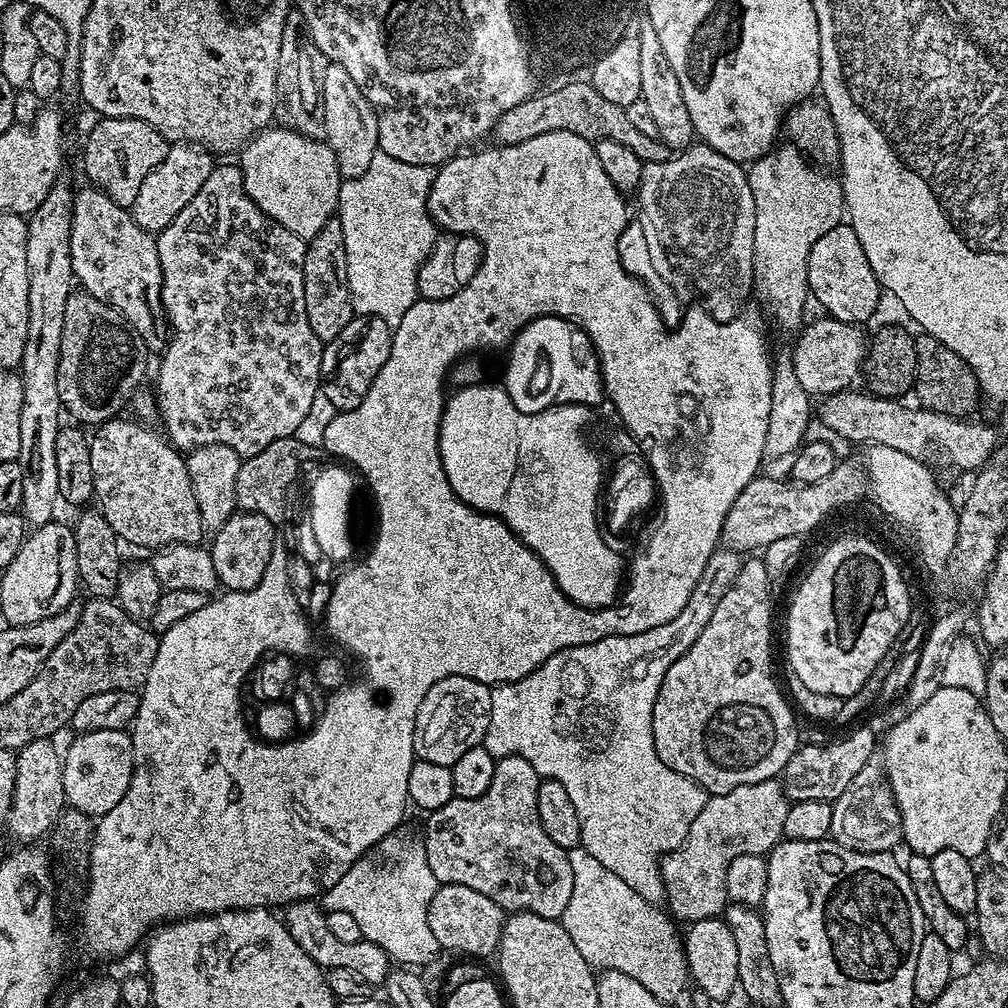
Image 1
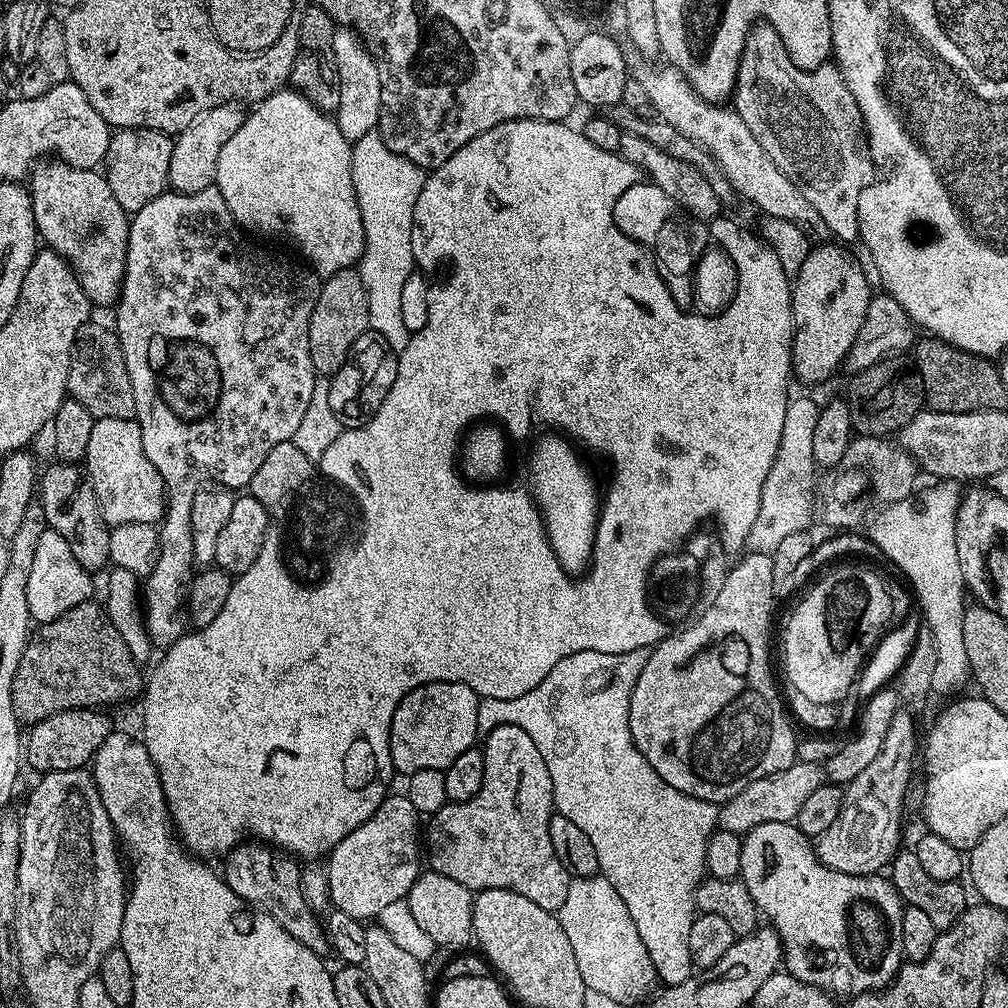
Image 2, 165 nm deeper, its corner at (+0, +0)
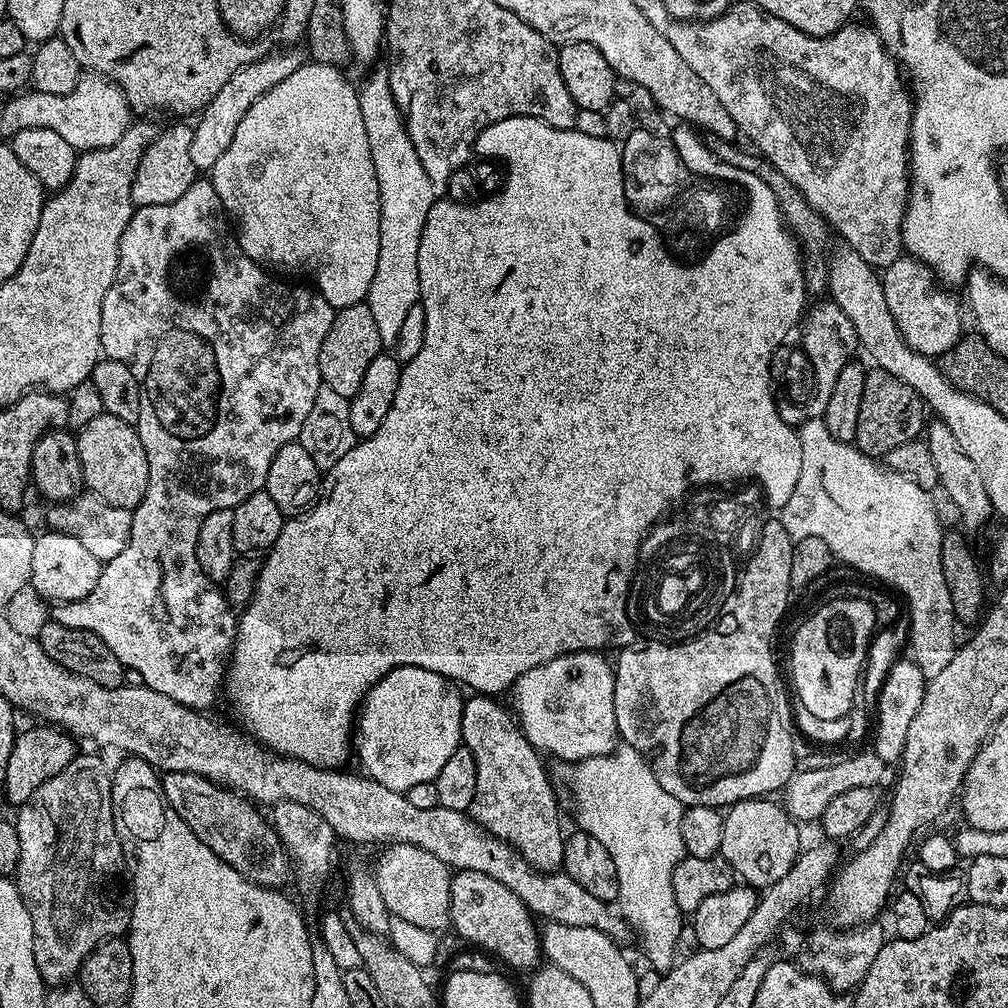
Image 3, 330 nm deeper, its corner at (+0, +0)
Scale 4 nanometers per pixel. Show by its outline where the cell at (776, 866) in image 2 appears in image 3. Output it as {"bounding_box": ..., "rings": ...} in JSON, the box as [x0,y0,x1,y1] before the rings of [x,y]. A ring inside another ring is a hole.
{"bounding_box":[719,798,802,890],"rings":[[[772,798],[740,800],[723,813],[722,846],[719,855],[730,862],[733,873],[745,885],[763,890],[778,882],[792,867],[802,851],[801,825]]]}

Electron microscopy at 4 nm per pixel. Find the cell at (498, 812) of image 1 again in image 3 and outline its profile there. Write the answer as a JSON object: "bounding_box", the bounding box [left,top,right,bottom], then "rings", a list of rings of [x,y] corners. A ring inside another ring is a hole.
{"bounding_box":[460,694,566,872],"rings":[[[472,694],[469,697],[464,700],[460,739],[463,747],[469,748],[474,754],[474,766],[478,770],[478,786],[470,809],[472,819],[489,834],[509,844],[519,856],[530,862],[532,868],[539,872],[557,871],[564,862],[566,836],[563,831],[560,833],[560,808],[556,805],[556,792],[548,781],[541,753],[524,737],[513,713],[507,707],[504,709],[499,699],[483,694]]]}

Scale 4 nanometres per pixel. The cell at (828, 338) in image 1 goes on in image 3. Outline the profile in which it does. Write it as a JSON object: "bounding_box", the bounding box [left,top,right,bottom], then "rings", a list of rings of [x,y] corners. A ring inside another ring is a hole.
{"bounding_box":[882,254,962,358],"rings":[[[902,254],[890,267],[883,269],[882,279],[886,306],[890,306],[890,314],[894,314],[902,338],[915,352],[939,358],[957,344],[962,335],[960,304],[950,293],[943,292],[948,290],[938,286],[938,281],[928,265],[917,260],[915,256]]]}

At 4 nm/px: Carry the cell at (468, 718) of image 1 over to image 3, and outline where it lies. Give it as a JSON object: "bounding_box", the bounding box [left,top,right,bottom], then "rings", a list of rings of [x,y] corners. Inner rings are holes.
{"bounding_box":[354,666,464,793],"rings":[[[402,666],[401,668],[392,668],[387,674],[379,680],[373,688],[365,695],[358,709],[358,731],[354,736],[354,748],[360,751],[360,764],[368,779],[377,780],[386,790],[406,793],[412,786],[421,785],[436,781],[438,773],[442,770],[442,765],[450,759],[450,754],[462,746],[460,735],[462,734],[462,710],[464,709],[464,700],[455,692],[457,689],[450,683],[448,677],[434,670],[422,670],[422,666]]]}

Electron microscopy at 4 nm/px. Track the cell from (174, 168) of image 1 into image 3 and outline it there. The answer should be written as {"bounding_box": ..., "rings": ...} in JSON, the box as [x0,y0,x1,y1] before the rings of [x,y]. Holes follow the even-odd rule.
{"bounding_box":[190,46,305,170],"rings":[[[284,46],[281,52],[261,55],[260,59],[250,62],[250,66],[242,66],[242,70],[230,74],[226,86],[222,86],[222,90],[218,90],[218,94],[214,94],[204,111],[199,113],[197,120],[200,121],[195,121],[190,138],[190,162],[194,162],[198,170],[211,170],[218,158],[226,154],[226,146],[230,146],[234,130],[238,130],[238,122],[246,118],[246,110],[250,110],[250,106],[254,106],[254,102],[258,102],[262,94],[274,90],[274,86],[278,86],[282,78],[290,78],[294,70],[305,64],[305,53],[301,49],[300,52],[296,46]]]}

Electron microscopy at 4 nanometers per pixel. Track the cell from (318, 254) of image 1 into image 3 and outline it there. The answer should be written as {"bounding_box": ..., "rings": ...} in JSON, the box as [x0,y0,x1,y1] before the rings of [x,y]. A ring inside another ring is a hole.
{"bounding_box":[318,303,381,398],"rings":[[[367,303],[339,309],[331,330],[322,342],[318,358],[323,387],[327,388],[333,397],[351,398],[354,394],[358,394],[358,386],[362,386],[362,377],[370,367],[370,362],[374,362],[374,358],[381,355],[381,352],[378,326],[374,326],[374,314],[370,314]]]}

